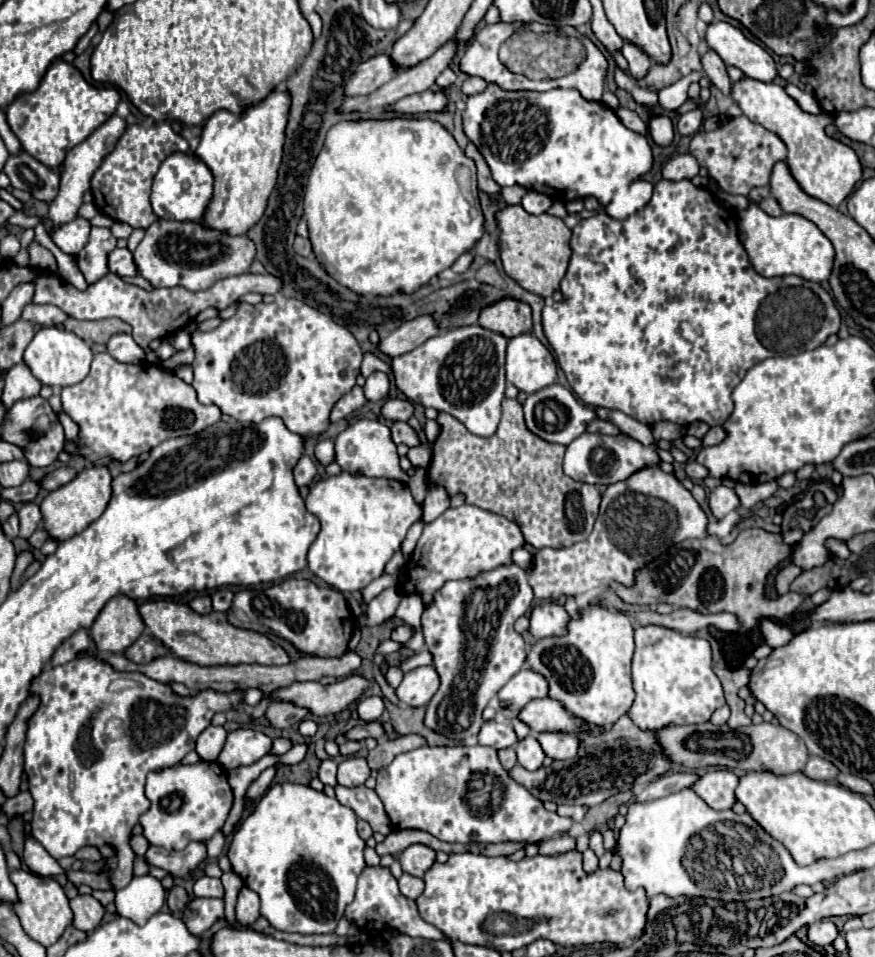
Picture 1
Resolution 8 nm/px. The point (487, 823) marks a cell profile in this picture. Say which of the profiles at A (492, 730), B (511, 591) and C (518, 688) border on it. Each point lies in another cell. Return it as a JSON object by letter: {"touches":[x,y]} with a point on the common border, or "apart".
{"A":{"touches":[487,745]},"B":{"touches":[463,742]},"C":"apart"}

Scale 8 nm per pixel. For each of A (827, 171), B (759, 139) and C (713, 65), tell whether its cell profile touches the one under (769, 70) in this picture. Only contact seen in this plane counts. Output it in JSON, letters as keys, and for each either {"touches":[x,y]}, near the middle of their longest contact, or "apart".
{"A":{"touches":[758,79]},"B":"apart","C":{"touches":[716,54]}}

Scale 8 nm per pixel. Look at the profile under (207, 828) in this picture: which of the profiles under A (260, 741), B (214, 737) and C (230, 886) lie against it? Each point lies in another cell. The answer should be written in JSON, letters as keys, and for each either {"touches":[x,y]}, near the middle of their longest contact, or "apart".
{"A":{"touches":[222,765]},"B":{"touches":[208,760]},"C":"apart"}

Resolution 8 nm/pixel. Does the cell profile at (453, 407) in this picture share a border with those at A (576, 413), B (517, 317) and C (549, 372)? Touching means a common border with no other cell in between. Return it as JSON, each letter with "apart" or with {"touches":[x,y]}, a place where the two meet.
{"A":"apart","B":{"touches":[493,330]},"C":{"touches":[505,361]}}

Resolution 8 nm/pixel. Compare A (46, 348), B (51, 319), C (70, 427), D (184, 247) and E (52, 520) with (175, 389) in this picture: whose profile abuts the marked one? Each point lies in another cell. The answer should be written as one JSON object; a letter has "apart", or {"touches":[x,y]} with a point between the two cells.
{"A":{"touches":[84,377]},"B":"apart","C":{"touches":[77,425]},"D":"apart","E":{"touches":[99,464]}}

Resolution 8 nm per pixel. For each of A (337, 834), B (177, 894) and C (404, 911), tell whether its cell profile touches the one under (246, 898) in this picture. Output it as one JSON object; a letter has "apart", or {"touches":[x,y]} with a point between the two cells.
{"A":{"touches":[257,895]},"B":"apart","C":"apart"}

